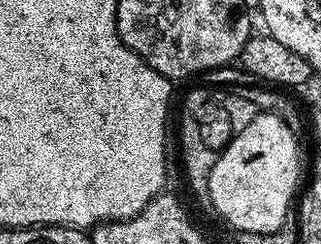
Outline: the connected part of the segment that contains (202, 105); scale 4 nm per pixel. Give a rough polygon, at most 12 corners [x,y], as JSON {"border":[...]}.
{"border":[[199,86],[179,110],[179,154],[200,196],[217,157],[255,119],[253,99]]}

